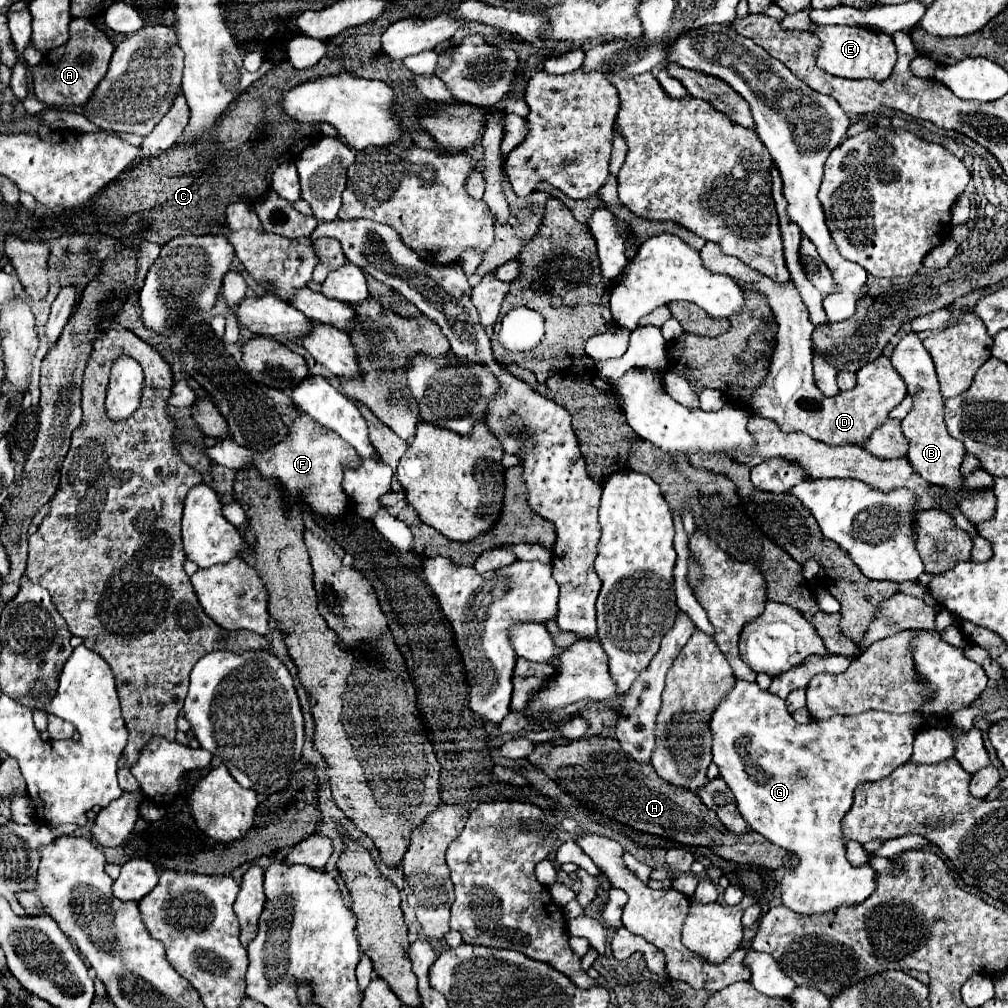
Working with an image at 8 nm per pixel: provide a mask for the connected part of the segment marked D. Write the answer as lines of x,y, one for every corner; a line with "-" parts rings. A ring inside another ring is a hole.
707,243
701,249
701,257
707,269
733,277
741,289
755,289
763,293
779,325
777,349
773,353
769,373
761,383
761,387
753,391
753,399
751,399
753,415
775,421
779,429
785,433
801,431
813,437
815,441
821,441
831,447
833,445
861,447
871,437
871,433
887,421
889,411
905,399
907,387
903,385
903,379
895,373
889,357
885,355
877,357
875,361
867,363
857,371
857,385
851,391
825,397
813,381
813,369
811,369
813,325
807,317
807,307
803,305
799,291
795,289
795,283
789,281
787,285
775,285
769,277
763,277
761,273
755,273
751,267
743,265
737,257
725,255
717,243

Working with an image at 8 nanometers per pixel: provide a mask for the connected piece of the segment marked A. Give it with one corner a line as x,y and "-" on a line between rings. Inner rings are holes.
73,19
69,27
71,27
69,41
45,53
39,65
29,67
35,95
47,105
79,107
87,97
91,97
103,73
107,73
107,65
115,51
115,45
111,43
111,39
101,29
97,29
89,19

